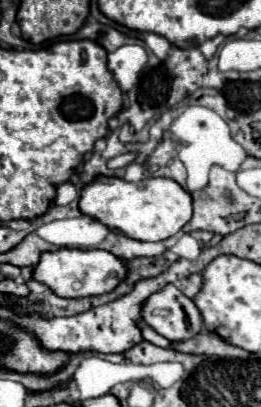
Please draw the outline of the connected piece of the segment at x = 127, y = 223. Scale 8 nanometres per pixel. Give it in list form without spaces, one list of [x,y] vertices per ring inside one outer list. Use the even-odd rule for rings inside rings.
[[[94,176],[92,182],[84,184],[78,200],[78,208],[84,216],[90,216],[98,220],[100,224],[108,226],[110,230],[116,230],[128,238],[142,240],[142,242],[158,242],[166,240],[168,236],[174,236],[190,218],[192,218],[192,198],[190,194],[174,180],[170,178],[144,178],[140,182],[124,182],[116,176]]]

